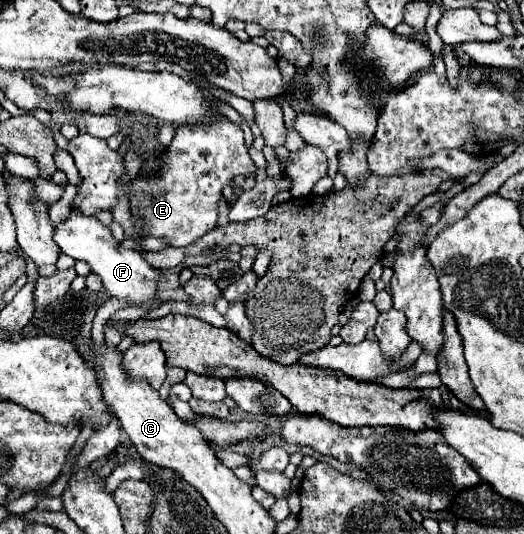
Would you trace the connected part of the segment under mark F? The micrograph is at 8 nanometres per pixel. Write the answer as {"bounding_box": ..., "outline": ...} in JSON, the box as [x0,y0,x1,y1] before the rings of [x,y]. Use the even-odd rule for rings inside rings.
{"bounding_box":[54,208,162,320],"outline":[[[72,208],[66,222],[60,222],[54,228],[54,242],[60,246],[64,254],[72,256],[74,260],[88,262],[90,270],[102,278],[102,284],[108,296],[124,300],[128,302],[128,306],[146,306],[144,320],[156,320],[156,318],[150,318],[148,314],[160,308],[162,304],[162,300],[158,298],[158,292],[160,292],[158,284],[160,284],[162,272],[158,268],[152,268],[140,252],[122,248],[122,244],[112,236],[110,228],[104,226],[96,216],[84,216],[80,210]]]}

